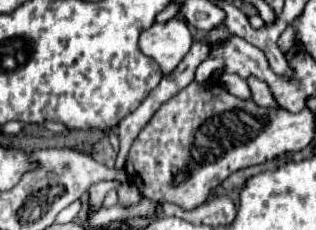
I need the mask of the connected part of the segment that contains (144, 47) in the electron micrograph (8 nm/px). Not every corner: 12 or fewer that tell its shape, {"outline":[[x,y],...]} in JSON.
{"outline":[[182,18],[152,24],[140,50],[170,74],[194,38]]}

